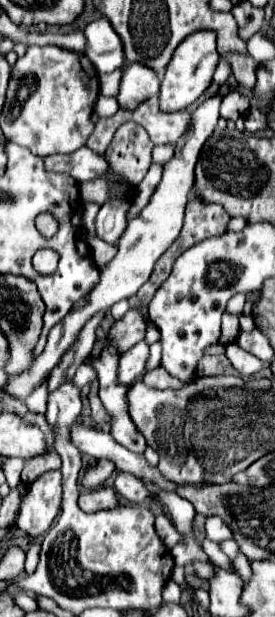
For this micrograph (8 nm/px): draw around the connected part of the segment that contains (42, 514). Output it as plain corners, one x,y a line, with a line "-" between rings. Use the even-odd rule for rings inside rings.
48,471
38,477
22,499
16,525
30,537
38,537
48,531
60,511
62,487
60,471

